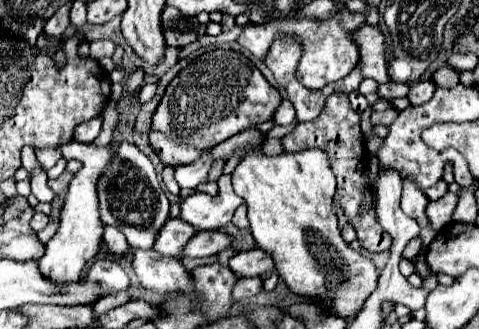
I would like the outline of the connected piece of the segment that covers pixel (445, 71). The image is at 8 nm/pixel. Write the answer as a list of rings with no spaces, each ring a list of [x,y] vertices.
[[[441,66],[433,76],[431,80],[435,82],[435,86],[439,88],[453,88],[455,84],[459,84],[459,72],[449,68],[449,66]]]

